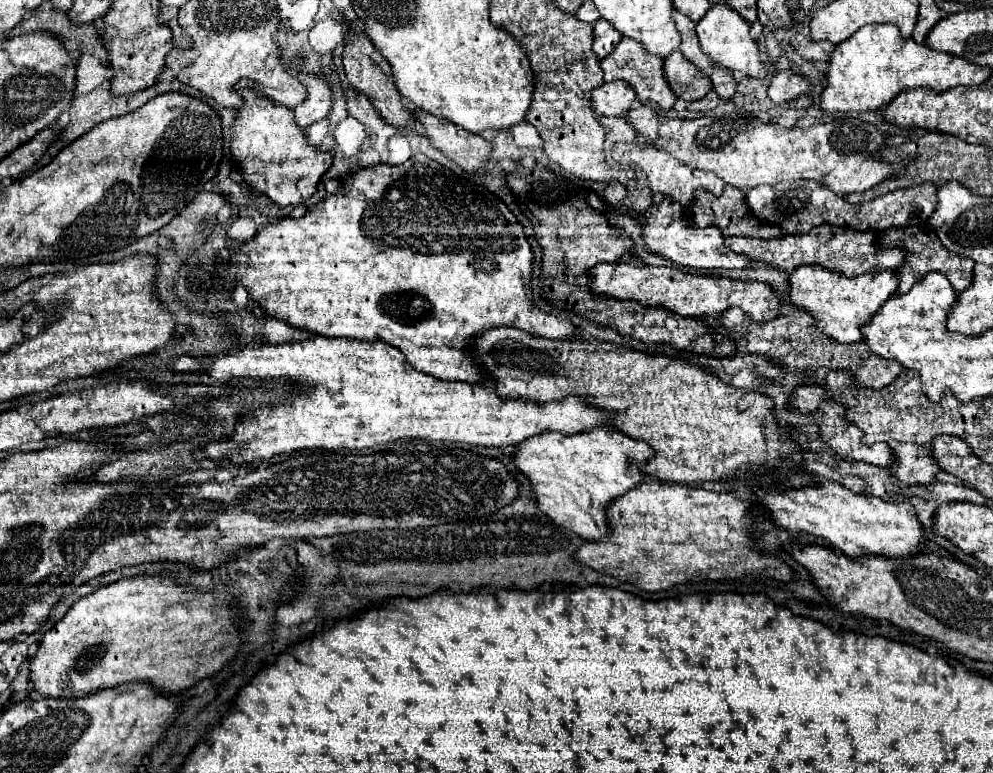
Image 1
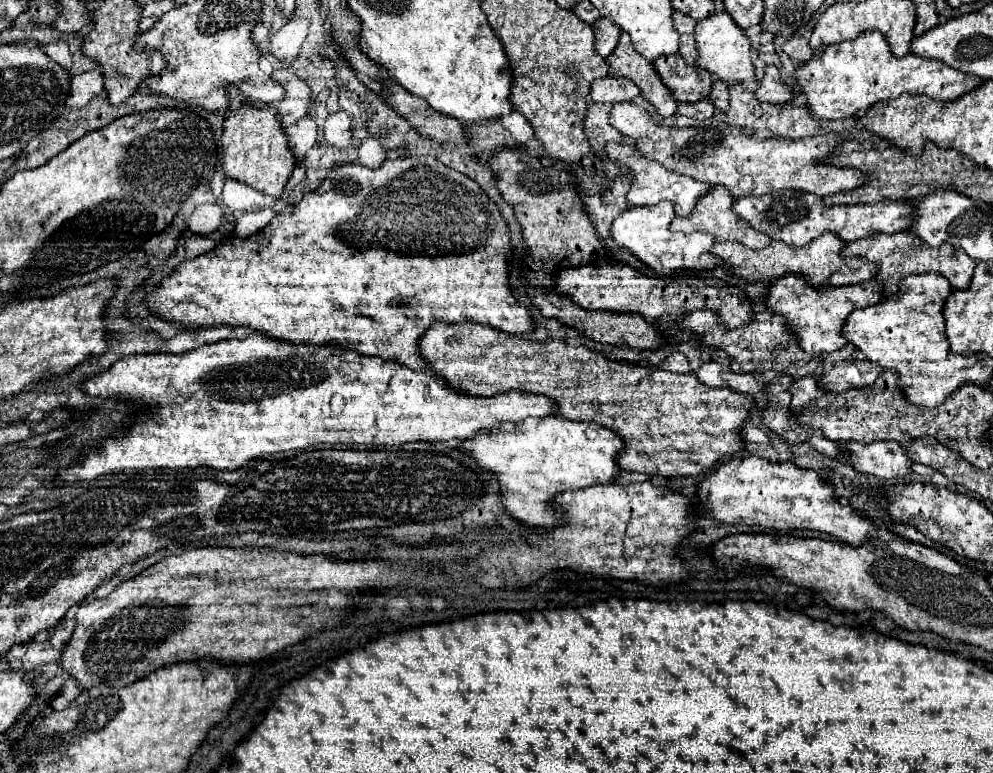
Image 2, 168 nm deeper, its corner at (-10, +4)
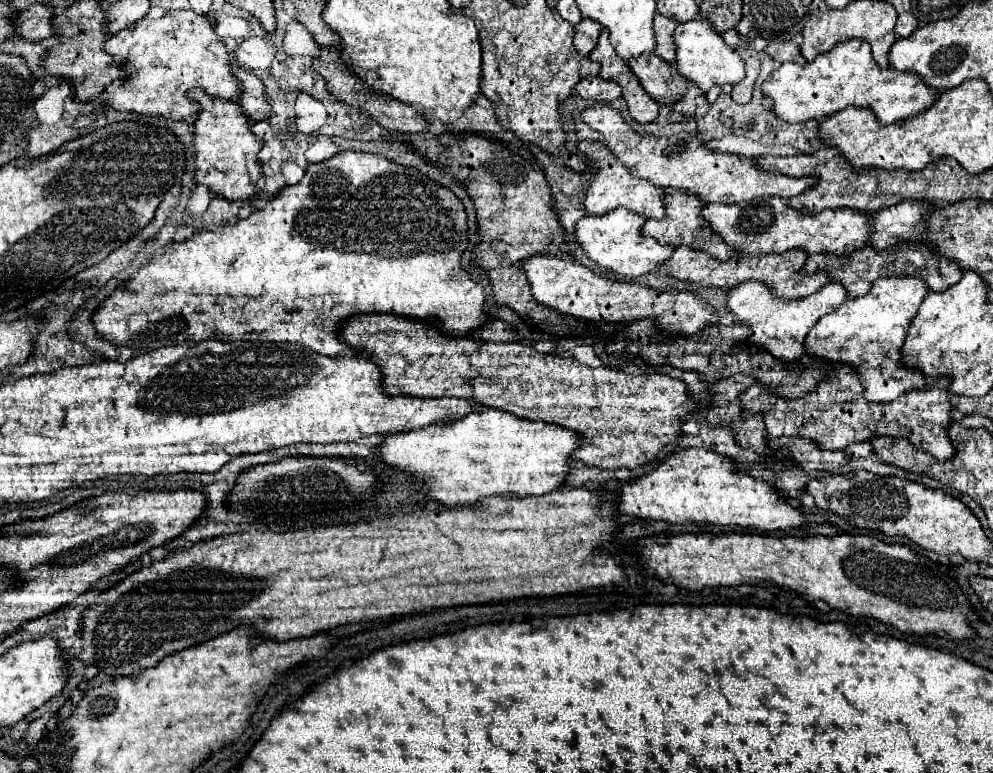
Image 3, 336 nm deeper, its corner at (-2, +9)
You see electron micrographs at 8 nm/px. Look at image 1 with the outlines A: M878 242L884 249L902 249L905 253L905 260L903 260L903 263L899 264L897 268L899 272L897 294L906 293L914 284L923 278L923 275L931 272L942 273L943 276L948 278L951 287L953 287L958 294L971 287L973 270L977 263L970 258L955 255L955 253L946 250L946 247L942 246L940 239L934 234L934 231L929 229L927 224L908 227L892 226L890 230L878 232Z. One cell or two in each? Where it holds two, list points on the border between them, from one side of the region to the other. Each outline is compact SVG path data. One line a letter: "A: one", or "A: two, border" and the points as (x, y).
A: one

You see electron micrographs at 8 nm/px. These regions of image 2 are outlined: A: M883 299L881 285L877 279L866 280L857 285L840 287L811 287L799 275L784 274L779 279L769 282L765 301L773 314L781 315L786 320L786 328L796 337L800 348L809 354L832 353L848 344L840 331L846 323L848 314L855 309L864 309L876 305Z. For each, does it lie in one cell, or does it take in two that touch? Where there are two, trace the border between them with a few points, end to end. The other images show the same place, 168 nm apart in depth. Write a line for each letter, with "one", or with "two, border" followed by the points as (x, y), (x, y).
A: one

